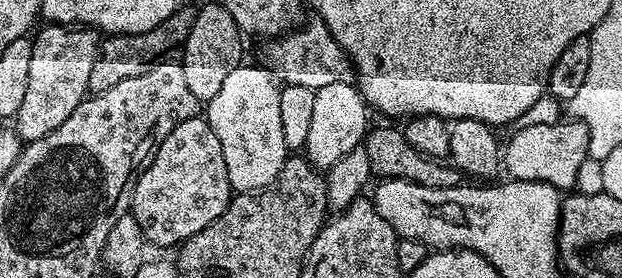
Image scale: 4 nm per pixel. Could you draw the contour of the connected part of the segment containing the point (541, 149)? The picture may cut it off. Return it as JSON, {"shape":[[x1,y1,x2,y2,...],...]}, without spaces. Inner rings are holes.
{"shape":[[582,122,549,126,519,126,501,152,501,164,513,180,540,180,560,190,574,189,581,164,588,158,587,128]]}

